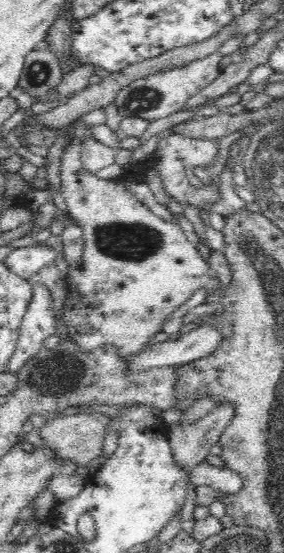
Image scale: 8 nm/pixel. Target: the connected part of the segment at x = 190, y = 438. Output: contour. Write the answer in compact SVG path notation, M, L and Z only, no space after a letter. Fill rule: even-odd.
M230 403L217 405L195 423L168 425L168 439L174 461L184 471L192 469L210 455L210 448L218 444L226 425L232 421L234 407Z

